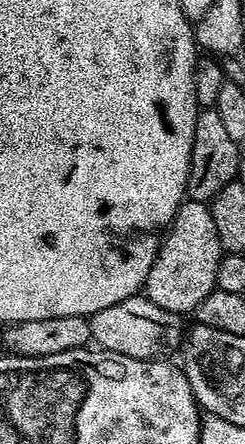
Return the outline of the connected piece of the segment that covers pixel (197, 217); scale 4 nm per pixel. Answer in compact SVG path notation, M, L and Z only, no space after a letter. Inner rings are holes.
M184 201L159 242L152 269L148 269L144 288L146 298L160 305L160 309L168 309L177 315L185 316L186 311L197 312L200 301L216 289L216 269L223 254L220 237L216 237L216 221L212 221L209 206Z

